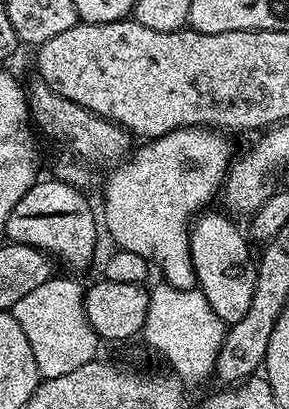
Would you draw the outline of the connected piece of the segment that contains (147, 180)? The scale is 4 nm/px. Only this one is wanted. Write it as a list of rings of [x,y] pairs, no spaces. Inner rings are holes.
[[[203,126],[198,128],[179,128],[178,130],[174,130],[170,134],[166,134],[165,136],[157,136],[155,138],[149,139],[147,142],[141,143],[144,144],[135,149],[125,159],[123,162],[115,165],[107,173],[108,181],[104,184],[104,216],[102,212],[102,224],[108,227],[108,236],[110,239],[116,243],[115,247],[119,250],[130,250],[130,254],[138,254],[142,258],[146,258],[148,260],[149,265],[155,266],[156,264],[160,267],[160,272],[162,275],[163,283],[169,284],[170,286],[174,286],[178,290],[184,290],[186,288],[194,288],[197,287],[196,283],[196,275],[194,274],[194,266],[192,265],[192,255],[188,252],[188,238],[190,235],[190,221],[197,214],[203,213],[205,209],[209,207],[208,204],[212,199],[217,199],[218,193],[221,191],[224,178],[228,175],[228,166],[232,163],[234,159],[234,151],[232,152],[232,148],[228,145],[229,137],[225,135],[223,131],[213,130],[210,128],[205,128]]]

